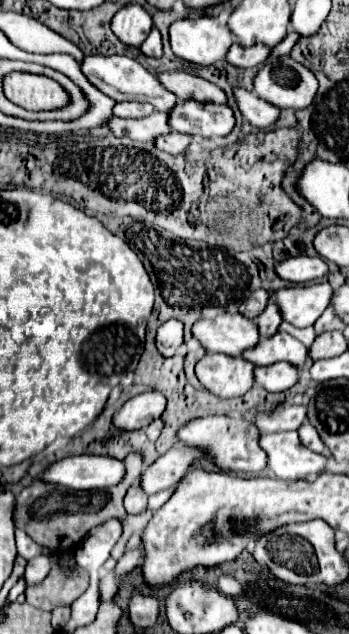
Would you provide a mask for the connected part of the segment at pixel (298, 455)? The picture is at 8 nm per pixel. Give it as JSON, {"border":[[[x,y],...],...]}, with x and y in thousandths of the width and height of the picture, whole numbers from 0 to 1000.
{"border":[[[848,681],[751,685],[745,703],[768,713],[768,738],[802,757],[871,757],[928,744],[940,722],[877,707]]]}

